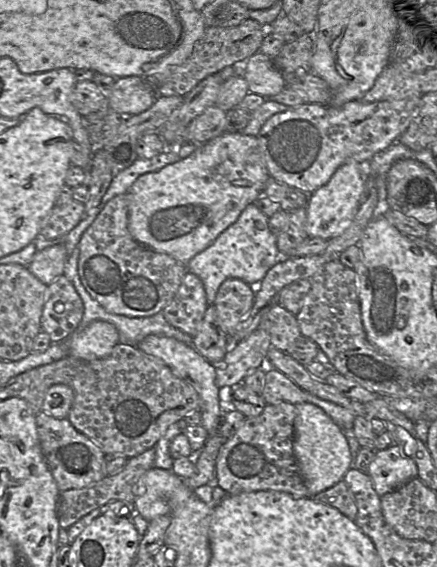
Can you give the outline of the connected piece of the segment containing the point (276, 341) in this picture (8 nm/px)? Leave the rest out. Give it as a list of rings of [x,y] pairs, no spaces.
[[[273,305],[262,316],[258,329],[266,330],[270,335],[271,347],[285,354],[292,354],[292,346],[302,336],[296,315],[287,311],[282,305]]]

